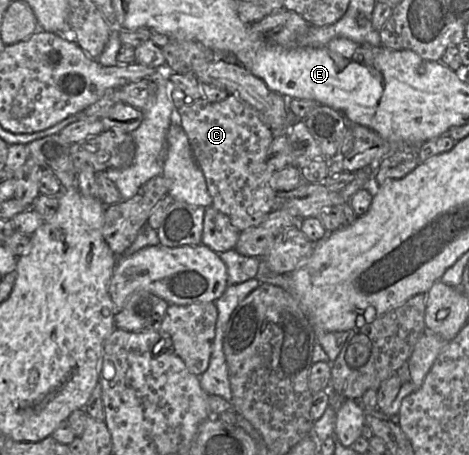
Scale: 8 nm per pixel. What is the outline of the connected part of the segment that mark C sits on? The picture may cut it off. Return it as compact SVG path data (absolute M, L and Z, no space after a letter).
M228 95L219 102L198 99L178 108L176 122L185 131L195 160L202 170L212 206L227 215L240 232L260 224L276 208L276 195L271 188L270 179L275 171L268 168L267 150L274 139L274 132L259 118L255 110L234 95Z

